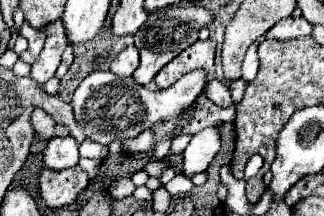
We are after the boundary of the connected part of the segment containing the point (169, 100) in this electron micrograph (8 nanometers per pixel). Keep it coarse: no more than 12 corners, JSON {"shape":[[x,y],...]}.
{"shape":[[93,71],[71,107],[85,135],[109,147],[179,117],[203,71],[149,91]]}

